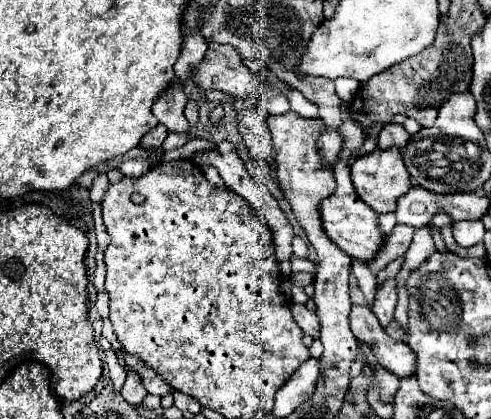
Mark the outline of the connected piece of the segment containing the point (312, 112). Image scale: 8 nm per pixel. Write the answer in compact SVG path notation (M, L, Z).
M291 90L289 102L291 102L291 110L297 112L299 116L305 116L305 118L317 118L319 116L317 106L313 102L309 102L299 90Z

